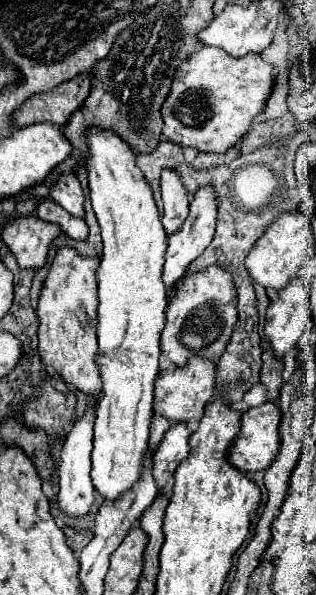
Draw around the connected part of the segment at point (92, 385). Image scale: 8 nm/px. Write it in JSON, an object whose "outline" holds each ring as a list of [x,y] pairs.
{"outline":[[[71,248],[57,252],[49,276],[45,280],[37,316],[39,316],[39,354],[47,374],[59,374],[71,390],[79,390],[91,398],[101,392],[97,372],[97,276],[99,258],[83,258]]]}

